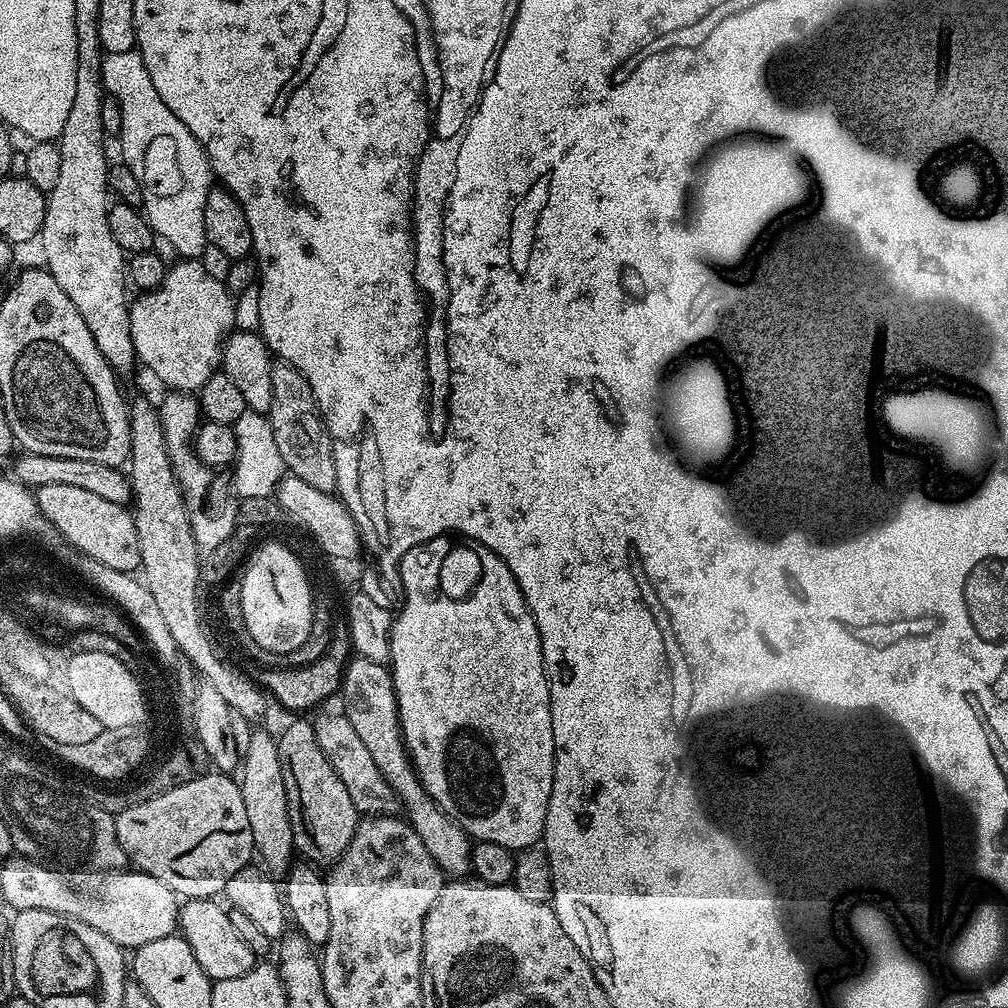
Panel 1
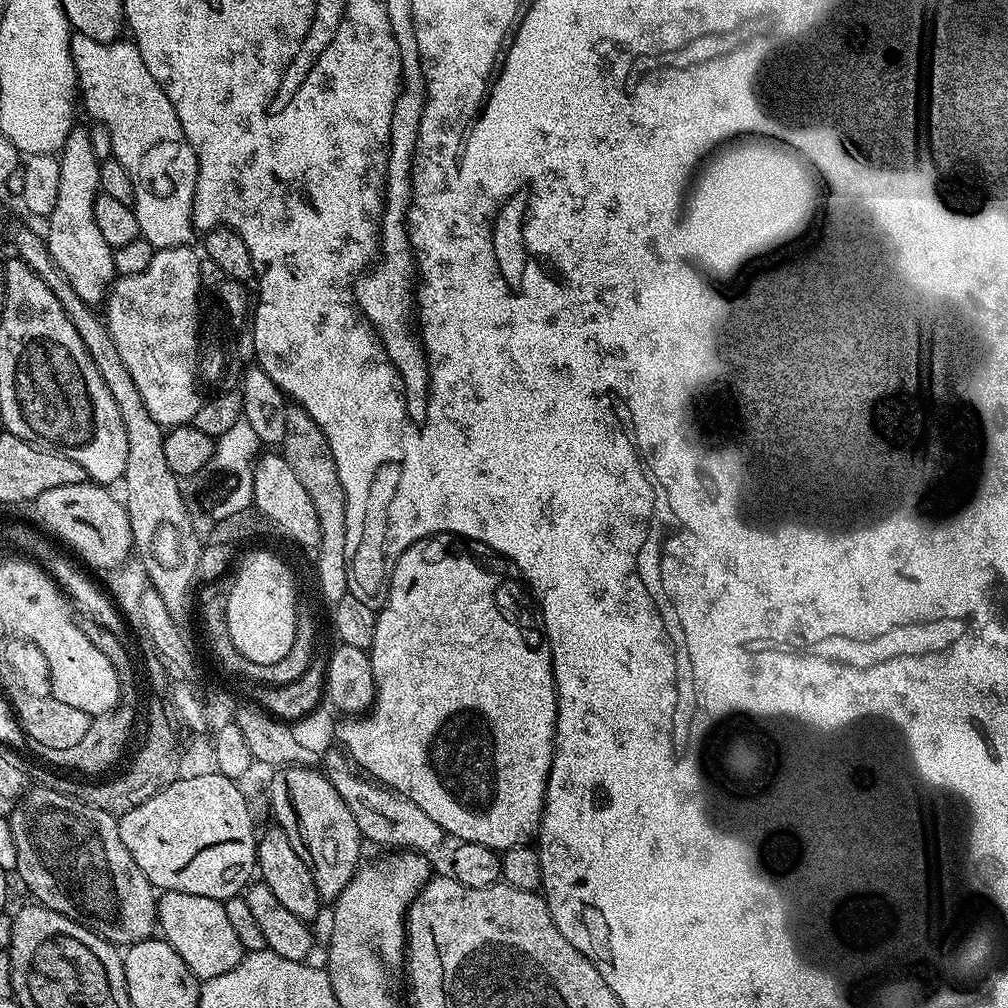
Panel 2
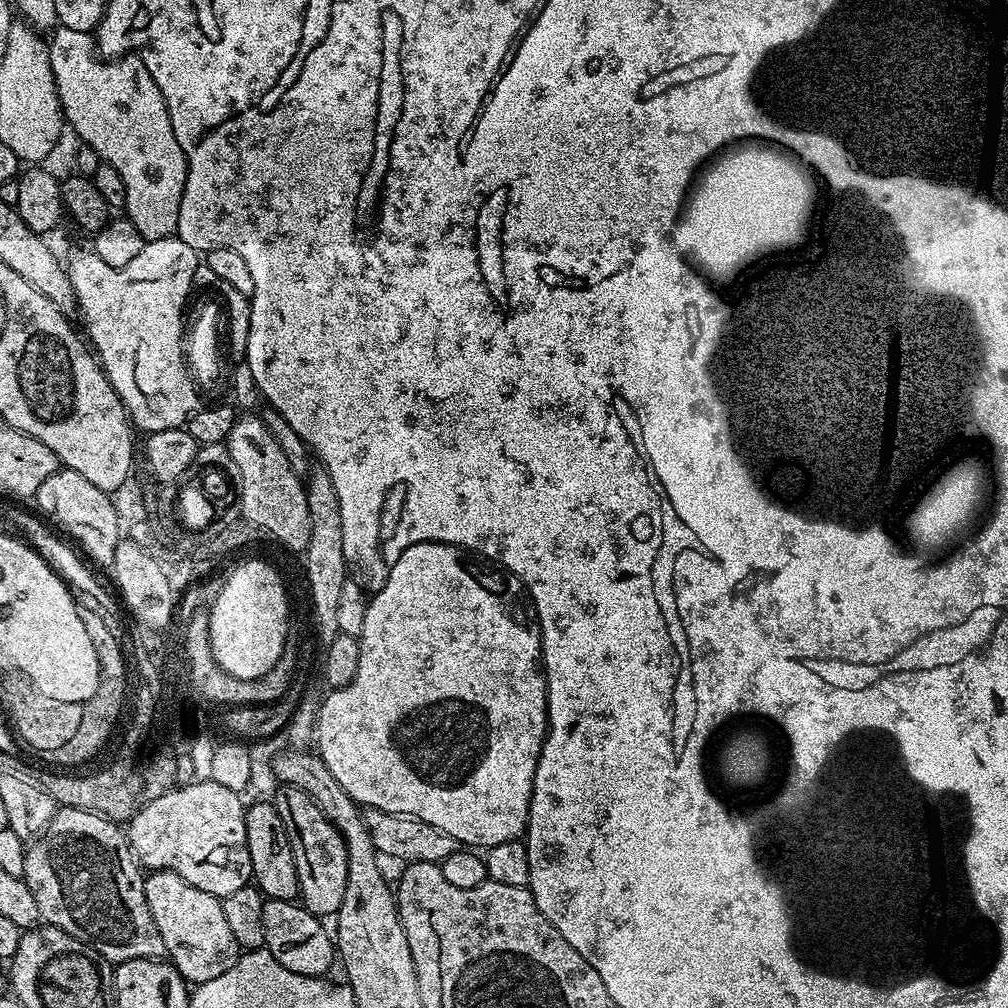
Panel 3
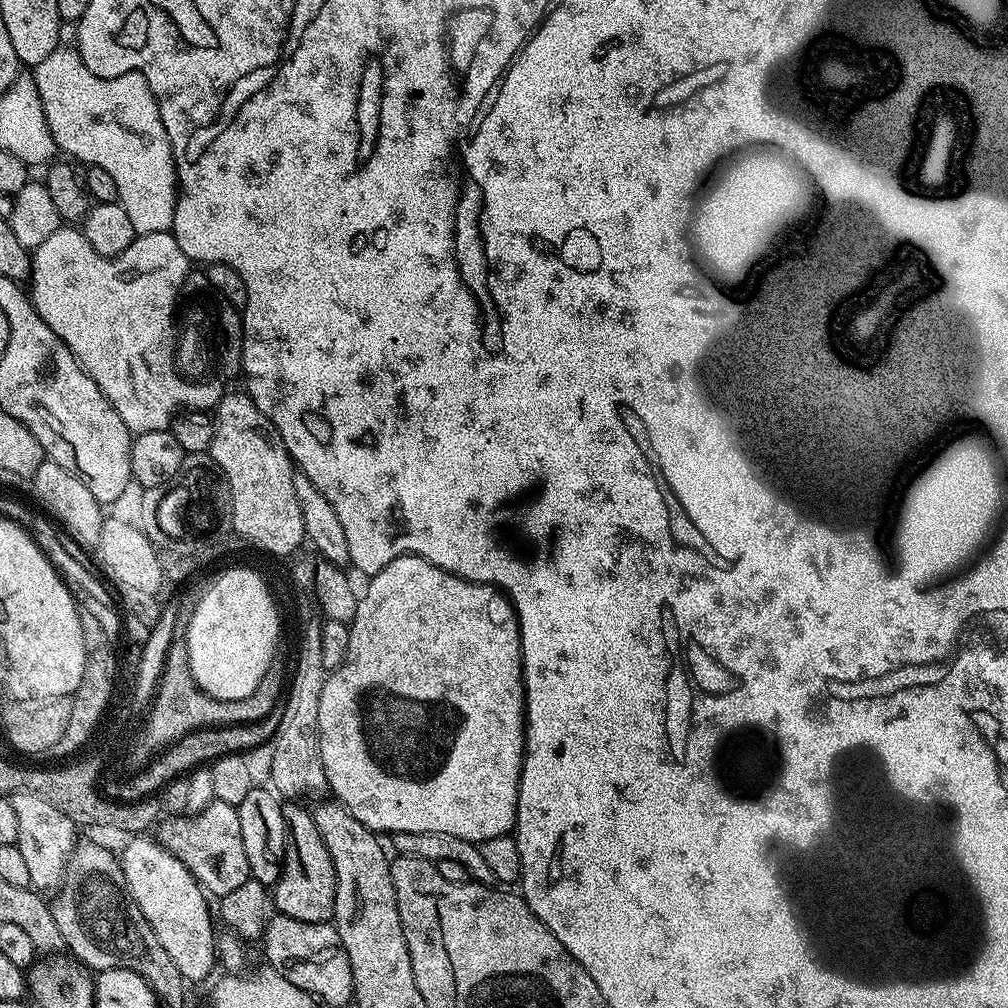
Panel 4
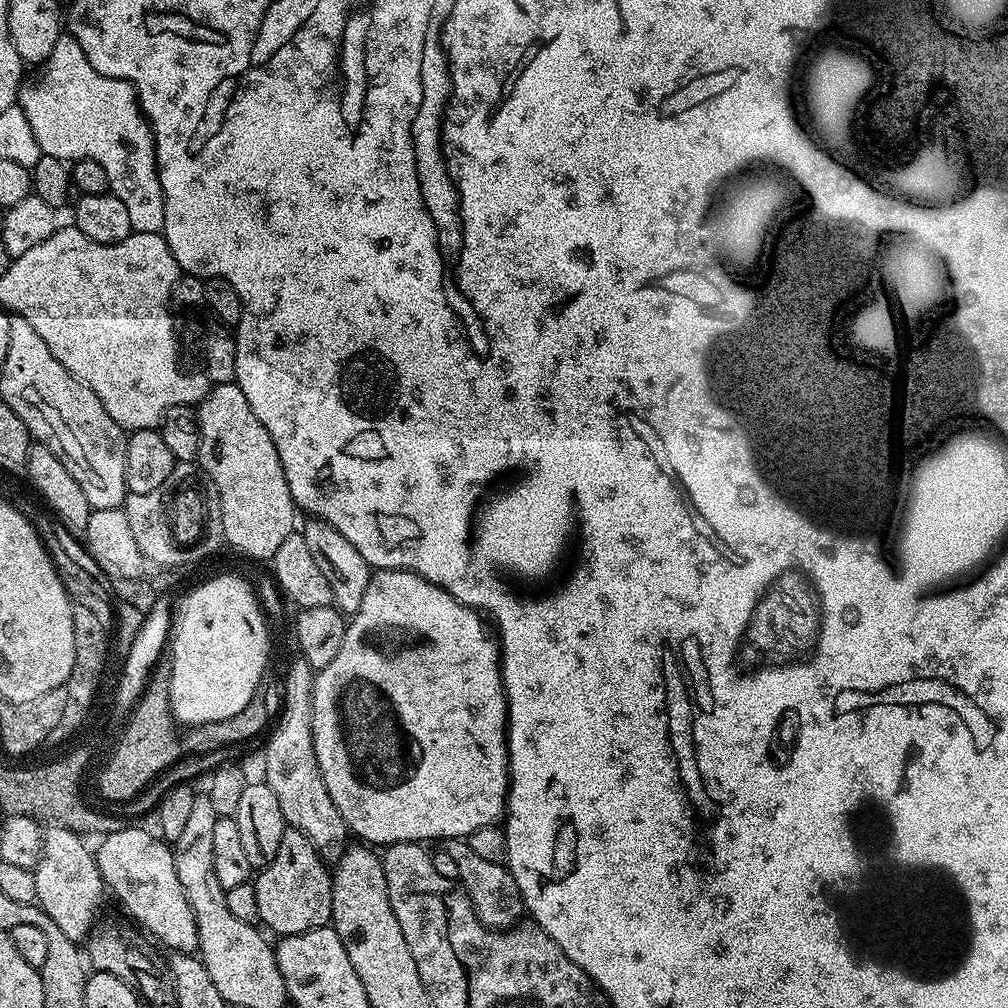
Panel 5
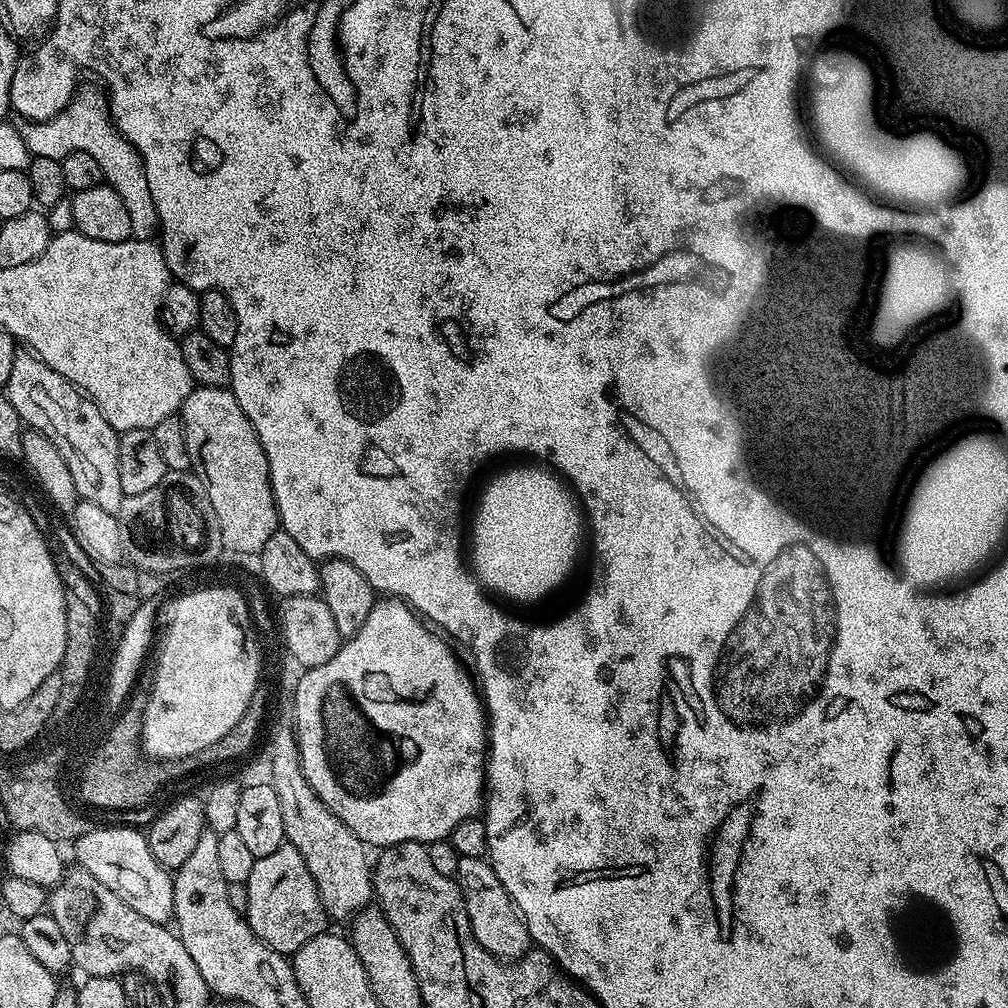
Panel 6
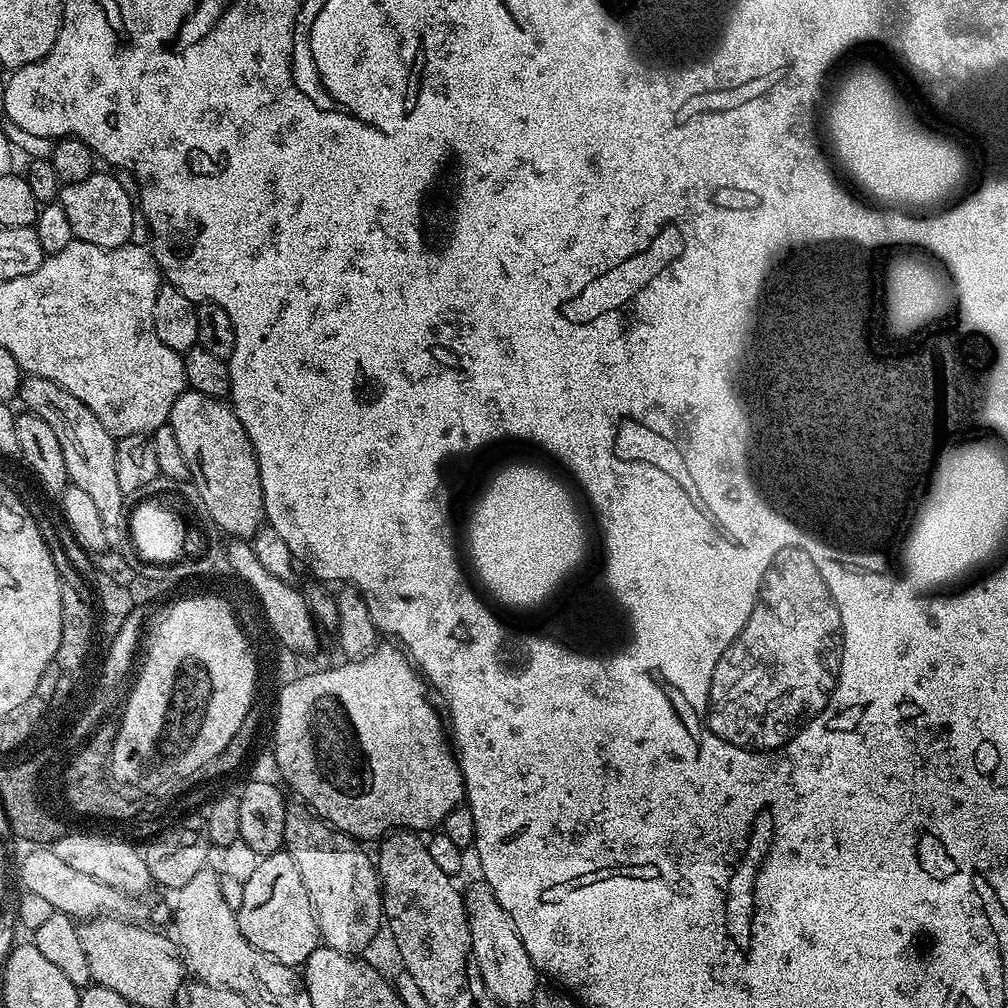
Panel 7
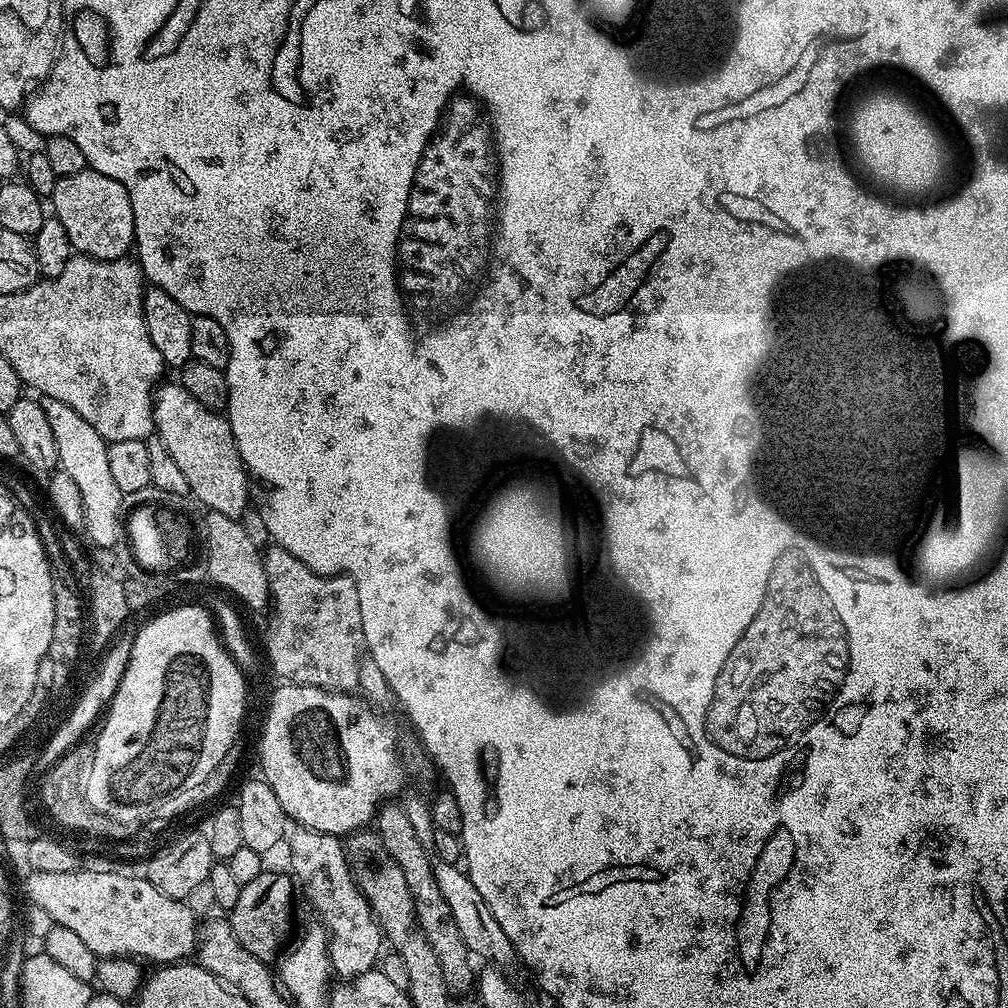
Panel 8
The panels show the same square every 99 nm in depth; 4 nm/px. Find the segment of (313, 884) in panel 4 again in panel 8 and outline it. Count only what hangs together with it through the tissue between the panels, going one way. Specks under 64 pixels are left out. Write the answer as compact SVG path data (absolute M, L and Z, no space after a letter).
M271 870L260 872L254 882L241 887L238 906L230 909L230 923L234 938L238 938L238 942L242 942L242 946L254 954L254 958L265 962L275 961L289 943L288 935L292 932L292 888L294 880L291 875L283 876Z

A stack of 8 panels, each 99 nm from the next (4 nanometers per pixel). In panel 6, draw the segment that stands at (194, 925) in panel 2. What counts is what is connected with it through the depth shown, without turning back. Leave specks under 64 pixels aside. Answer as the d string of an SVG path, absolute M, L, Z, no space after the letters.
M103 826L104 828L93 827L84 836L79 836L74 842L76 848L75 863L84 871L94 874L106 890L114 890L130 910L138 910L142 918L150 918L150 922L155 924L167 925L172 920L172 911L174 910L174 886L172 885L173 873L164 868L156 861L154 854L150 854L147 835L140 828L113 828Z

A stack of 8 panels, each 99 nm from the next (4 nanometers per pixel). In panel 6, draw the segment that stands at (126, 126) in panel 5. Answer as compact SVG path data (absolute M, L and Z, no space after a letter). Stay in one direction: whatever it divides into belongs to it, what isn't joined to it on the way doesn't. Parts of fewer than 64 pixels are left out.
M99 87L83 88L73 95L68 105L54 118L21 123L19 129L22 138L33 156L62 161L76 151L90 154L101 167L103 179L120 195L122 202L126 202L132 236L137 240L152 240L160 231L160 219L154 198L150 198L150 182L146 182L142 158L136 147L117 132L112 113L108 111L105 93Z

